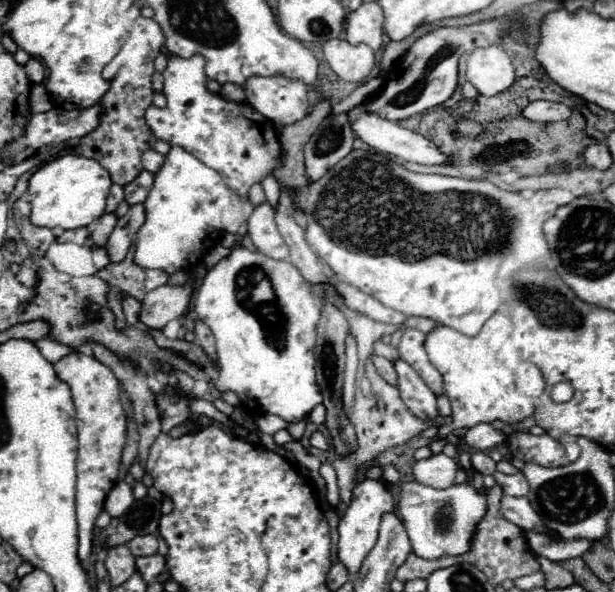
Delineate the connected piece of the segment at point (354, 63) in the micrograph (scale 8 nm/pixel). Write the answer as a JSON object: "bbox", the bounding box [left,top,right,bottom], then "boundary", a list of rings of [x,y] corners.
{"bbox":[323,38,375,82],"boundary":[[[333,38],[323,44],[323,54],[333,72],[347,82],[363,82],[375,66],[375,52],[367,44],[349,44],[347,40]]]}

